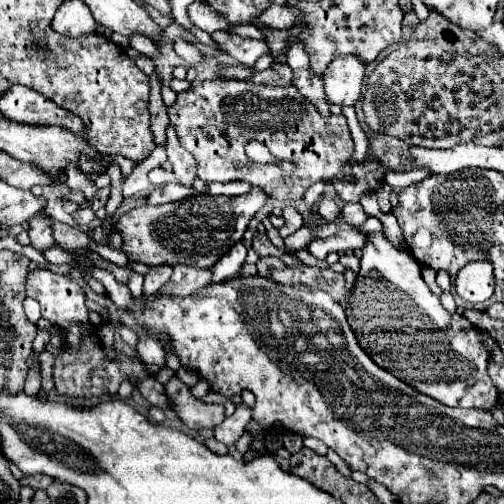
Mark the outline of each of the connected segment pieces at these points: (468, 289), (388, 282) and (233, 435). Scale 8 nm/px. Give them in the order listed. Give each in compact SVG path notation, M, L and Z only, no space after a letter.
M487 260L469 262L457 276L457 294L469 302L479 304L493 296L493 266Z
M367 234L361 270L345 302L345 314L359 346L375 364L395 374L415 390L447 404L491 410L499 392L489 374L489 354L479 346L475 326L457 312L447 312L421 278L421 266L405 250L395 248L385 234Z
M239 406L233 416L225 418L217 428L215 428L215 440L223 442L225 446L235 446L237 440L243 436L247 422L251 420L251 408L249 406Z

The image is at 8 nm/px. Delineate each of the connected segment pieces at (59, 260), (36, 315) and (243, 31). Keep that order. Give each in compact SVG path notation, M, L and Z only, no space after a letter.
M53 246L53 250L43 252L43 256L45 256L49 262L53 262L53 264L73 264L73 256L69 256L67 252L63 252L63 250L57 248L57 246Z
M25 298L23 306L25 306L25 314L27 314L27 318L35 324L35 322L41 318L41 308L39 308L39 302L37 302L35 298Z
M239 24L234 25L230 31L233 34L238 34L242 37L248 37L252 39L265 40L264 35L261 33L259 28L253 24Z

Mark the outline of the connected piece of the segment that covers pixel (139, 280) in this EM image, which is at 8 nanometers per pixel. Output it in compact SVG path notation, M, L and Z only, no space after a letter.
M133 271L128 282L128 288L131 290L133 296L135 298L138 298L140 301L144 301L142 294L143 283L144 276L140 273Z

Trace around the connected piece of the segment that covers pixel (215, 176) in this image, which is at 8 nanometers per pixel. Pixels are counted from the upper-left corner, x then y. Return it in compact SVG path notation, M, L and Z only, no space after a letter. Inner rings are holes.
M205 80L185 92L169 108L169 118L177 128L181 144L197 160L197 176L205 182L245 180L261 186L273 200L301 200L305 190L319 180L333 182L337 196L347 202L359 202L363 194L373 194L383 188L387 168L377 160L371 146L365 160L351 162L355 144L349 134L343 114L323 116L303 94L293 86L253 84L245 80ZM257 140L269 148L275 160L293 160L297 172L285 176L285 182L275 182L275 164L251 162L245 154L247 142ZM377 162L377 170L365 170L363 164ZM351 164L353 182L345 180L345 166Z

